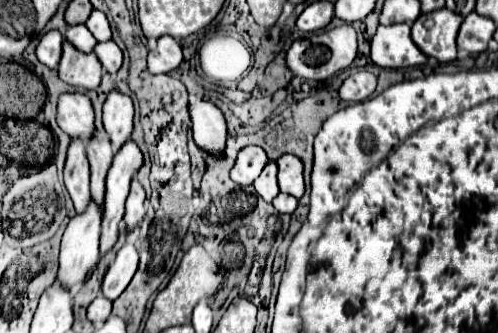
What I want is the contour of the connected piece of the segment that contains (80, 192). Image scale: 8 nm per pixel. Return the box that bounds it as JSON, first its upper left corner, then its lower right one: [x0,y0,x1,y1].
[63,139,91,213]

